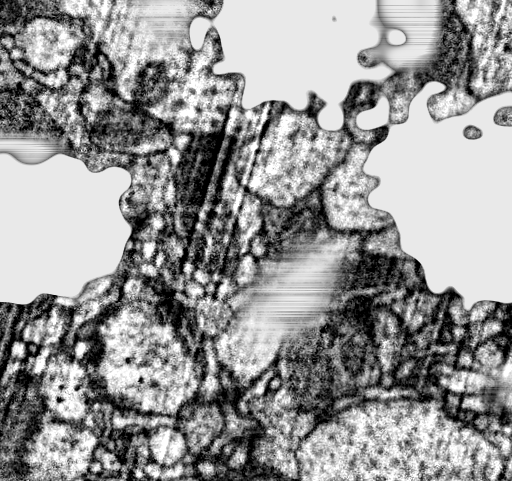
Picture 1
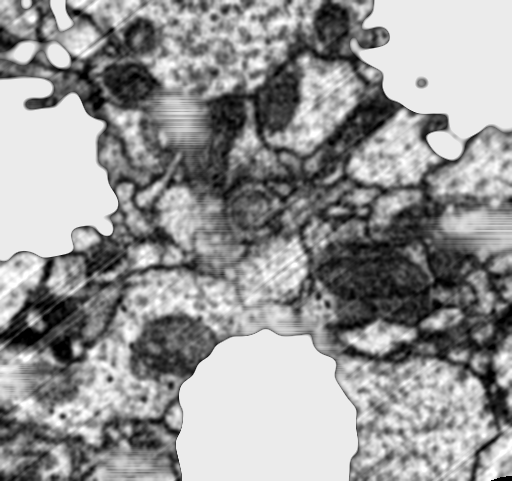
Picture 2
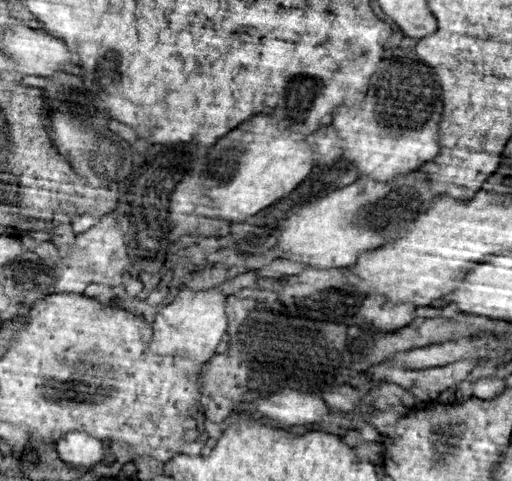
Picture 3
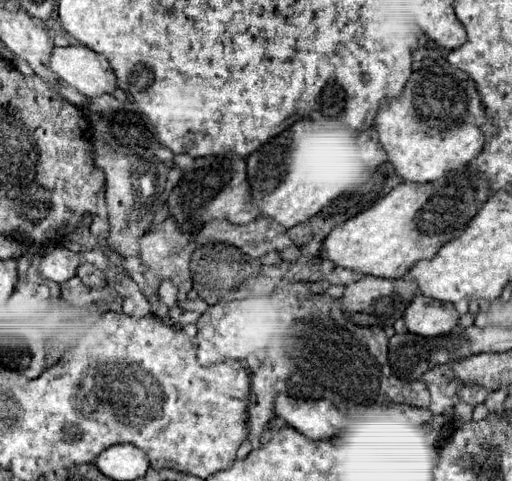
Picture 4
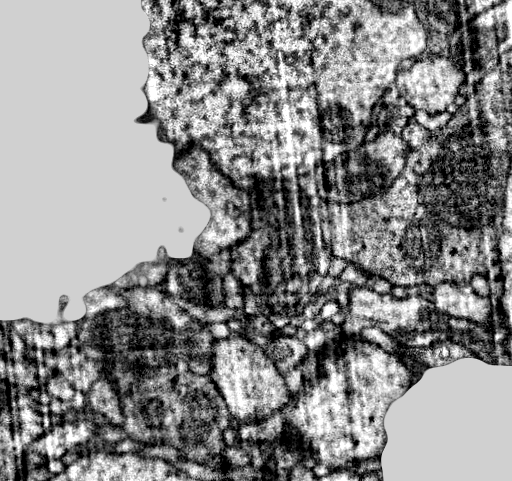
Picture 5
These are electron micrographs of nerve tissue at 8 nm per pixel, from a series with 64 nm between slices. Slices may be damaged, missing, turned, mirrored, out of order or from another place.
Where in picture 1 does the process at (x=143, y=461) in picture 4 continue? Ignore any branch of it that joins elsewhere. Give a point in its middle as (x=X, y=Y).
(x=168, y=446)

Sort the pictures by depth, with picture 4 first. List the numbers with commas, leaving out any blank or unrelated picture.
4, 2, 3, 5, 1

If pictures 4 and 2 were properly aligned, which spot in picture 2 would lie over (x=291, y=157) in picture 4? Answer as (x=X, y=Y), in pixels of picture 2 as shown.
(x=300, y=84)

